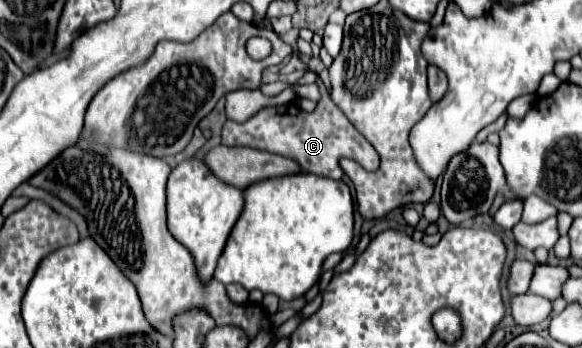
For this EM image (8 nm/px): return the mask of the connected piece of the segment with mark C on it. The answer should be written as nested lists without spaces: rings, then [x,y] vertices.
[[[316,79],[316,85],[320,89],[320,99],[316,103],[316,109],[312,113],[302,111],[298,105],[288,103],[280,107],[264,107],[256,115],[252,115],[244,123],[234,123],[226,121],[222,127],[222,143],[224,145],[240,145],[240,147],[252,147],[260,151],[270,151],[288,159],[296,159],[302,171],[316,173],[322,177],[330,179],[340,179],[342,169],[338,161],[342,157],[354,159],[360,163],[366,171],[376,171],[378,169],[378,153],[372,149],[372,145],[348,123],[344,113],[332,103],[326,85],[322,79]]]

